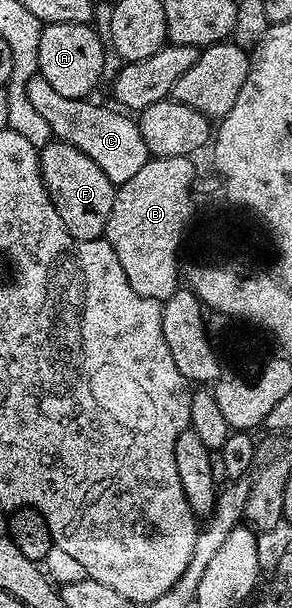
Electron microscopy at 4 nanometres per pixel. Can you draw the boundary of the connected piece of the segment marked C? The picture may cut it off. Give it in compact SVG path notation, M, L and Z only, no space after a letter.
M39 74L29 79L25 93L41 119L49 124L52 136L69 142L83 154L89 155L112 183L122 180L121 171L132 173L140 170L150 158L145 141L141 137L138 122L126 112L112 106L109 108L93 105L93 101L89 99L69 100L67 96L58 94L50 86L49 81Z

